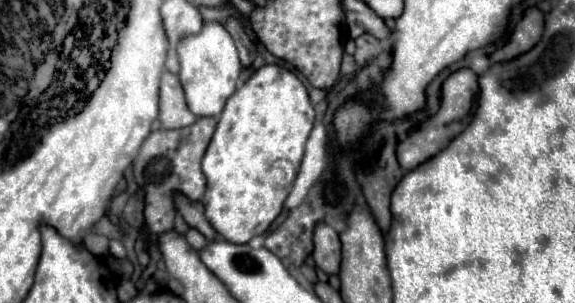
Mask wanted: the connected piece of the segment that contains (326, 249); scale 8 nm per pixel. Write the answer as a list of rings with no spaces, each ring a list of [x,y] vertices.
[[[319,222],[313,232],[313,260],[325,274],[339,272],[339,234],[325,222]]]

